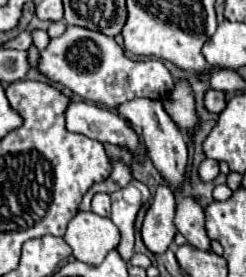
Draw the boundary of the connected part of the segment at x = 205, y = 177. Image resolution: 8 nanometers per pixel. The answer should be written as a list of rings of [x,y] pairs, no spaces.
[[[203,159],[199,165],[199,179],[201,181],[213,181],[219,175],[219,163],[215,159]]]

